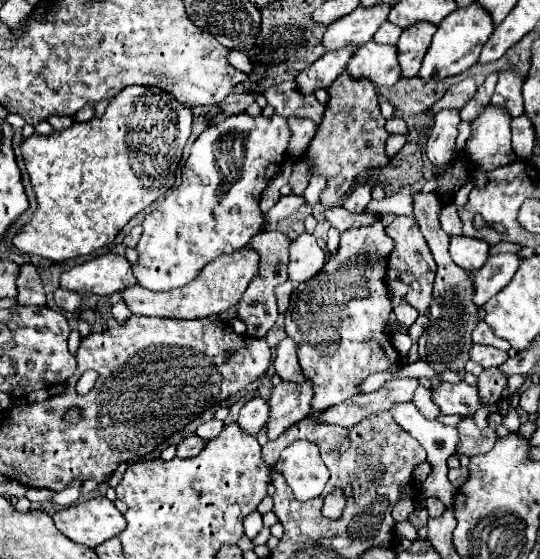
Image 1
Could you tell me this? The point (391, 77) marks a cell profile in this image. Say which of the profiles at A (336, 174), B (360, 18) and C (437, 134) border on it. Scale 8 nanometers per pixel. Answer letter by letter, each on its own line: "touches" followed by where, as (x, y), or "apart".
A: touches (360, 79)
B: touches (364, 43)
C: apart

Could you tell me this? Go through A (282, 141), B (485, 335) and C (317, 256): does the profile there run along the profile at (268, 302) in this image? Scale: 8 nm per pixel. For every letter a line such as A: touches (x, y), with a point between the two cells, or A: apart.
A: touches (254, 235)
B: apart
C: touches (288, 259)

